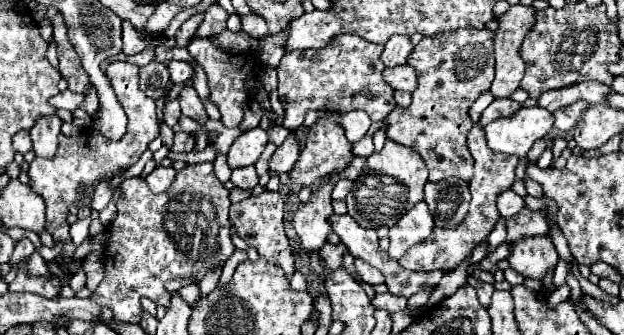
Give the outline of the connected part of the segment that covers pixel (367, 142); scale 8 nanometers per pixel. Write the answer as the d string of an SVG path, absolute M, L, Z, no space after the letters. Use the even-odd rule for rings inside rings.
M462 28L454 34L422 38L408 56L408 64L418 74L418 86L412 94L412 104L408 108L396 106L384 120L372 122L366 135L352 144L353 154L369 157L374 151L374 132L386 126L388 140L408 146L422 156L432 182L446 180L450 176L458 176L468 182L474 174L474 160L466 146L466 136L474 126L468 110L494 80L494 32L488 28Z

